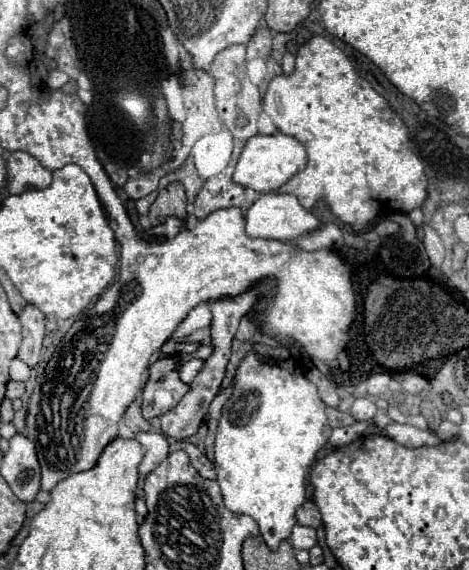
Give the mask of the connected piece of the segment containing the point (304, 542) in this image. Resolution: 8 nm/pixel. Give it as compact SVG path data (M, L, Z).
M295 525L295 527L293 527L291 545L293 545L295 549L311 549L315 543L317 543L315 529L303 527L303 525Z

